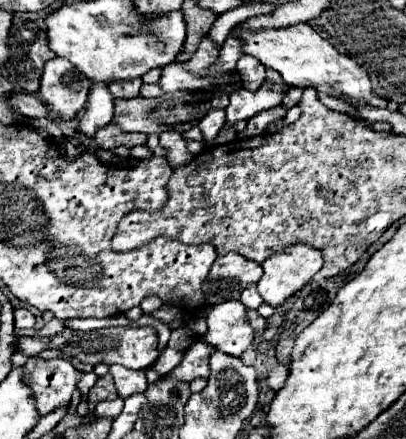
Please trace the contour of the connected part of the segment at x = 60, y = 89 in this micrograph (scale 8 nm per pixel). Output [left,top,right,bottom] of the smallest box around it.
[40,58,90,122]

